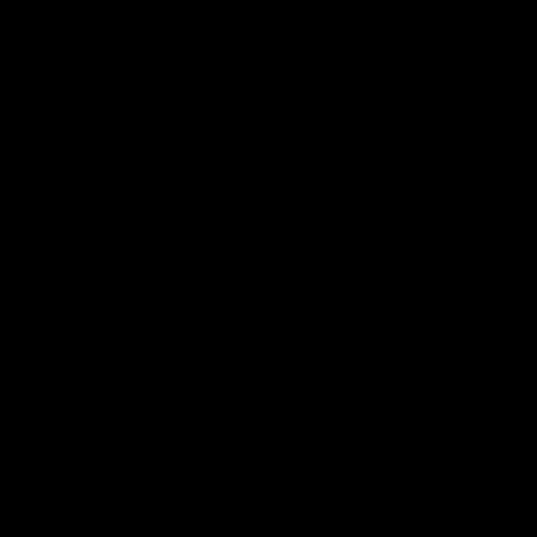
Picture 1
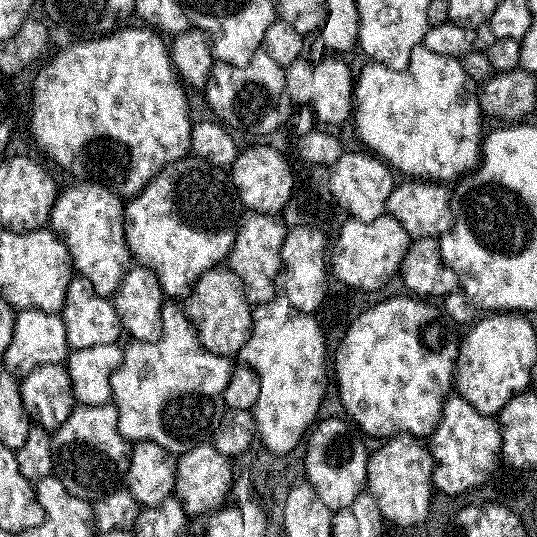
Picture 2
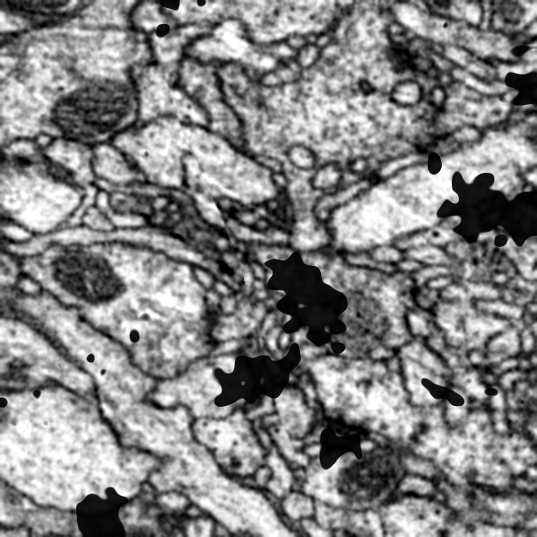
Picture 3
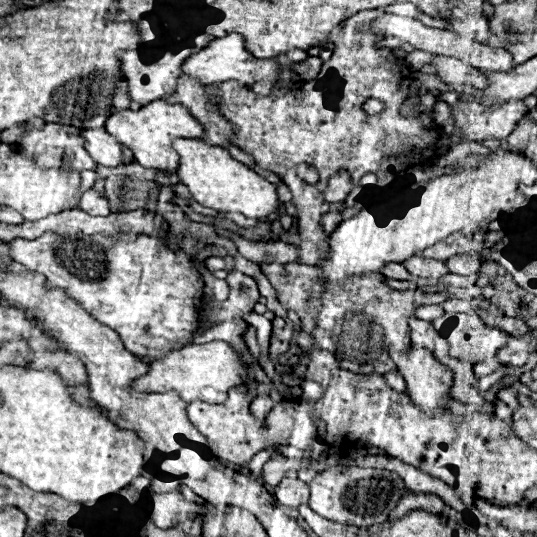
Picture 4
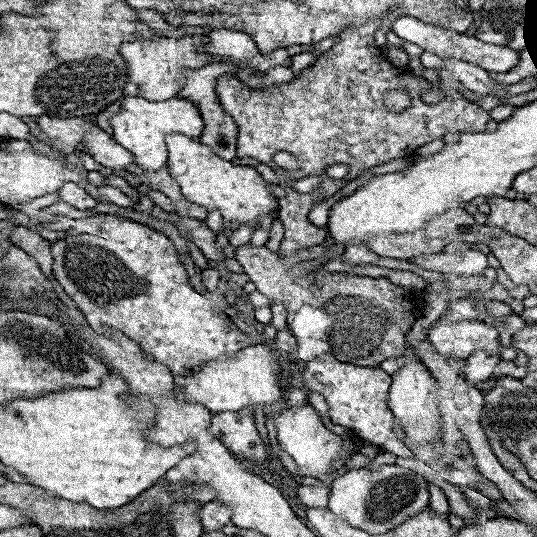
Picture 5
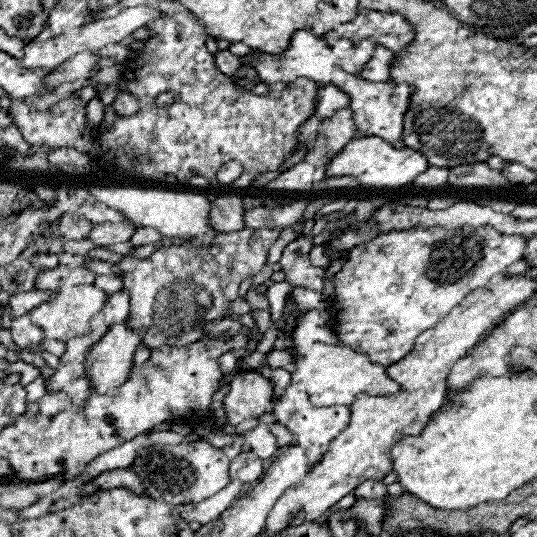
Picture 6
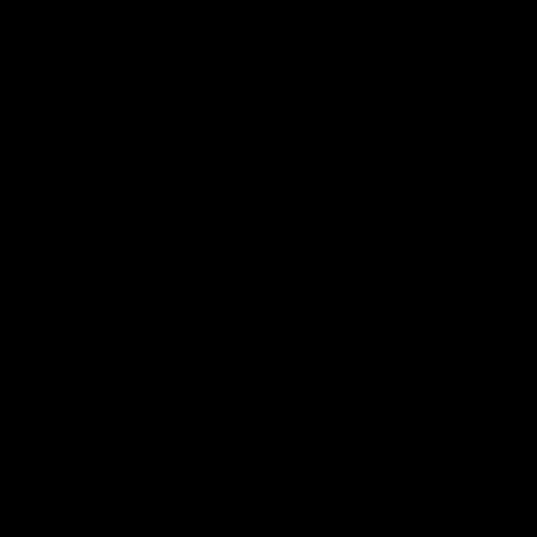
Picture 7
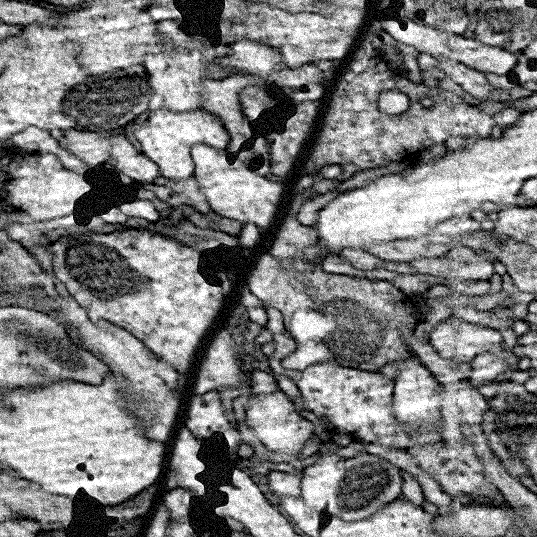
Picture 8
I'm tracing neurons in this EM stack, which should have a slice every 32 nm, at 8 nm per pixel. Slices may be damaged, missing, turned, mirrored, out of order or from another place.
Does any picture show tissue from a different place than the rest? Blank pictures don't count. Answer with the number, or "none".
2

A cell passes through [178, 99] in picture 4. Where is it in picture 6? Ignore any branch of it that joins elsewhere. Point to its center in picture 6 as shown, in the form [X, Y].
[331, 134]

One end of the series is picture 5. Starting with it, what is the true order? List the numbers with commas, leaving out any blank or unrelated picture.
5, 8, 3, 6, 4

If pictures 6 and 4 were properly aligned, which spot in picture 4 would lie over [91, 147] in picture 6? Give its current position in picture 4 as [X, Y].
[444, 143]

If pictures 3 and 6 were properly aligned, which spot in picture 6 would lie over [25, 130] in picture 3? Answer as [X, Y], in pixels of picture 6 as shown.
[512, 153]

